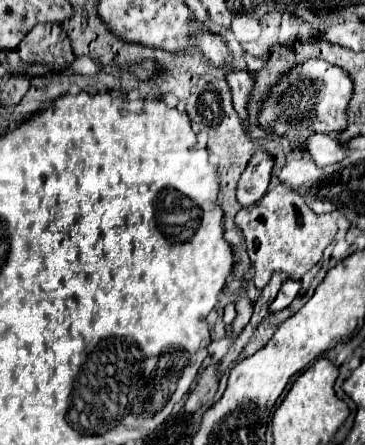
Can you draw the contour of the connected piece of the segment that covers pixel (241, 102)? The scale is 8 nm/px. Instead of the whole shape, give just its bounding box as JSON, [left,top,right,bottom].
[227,71,253,131]

